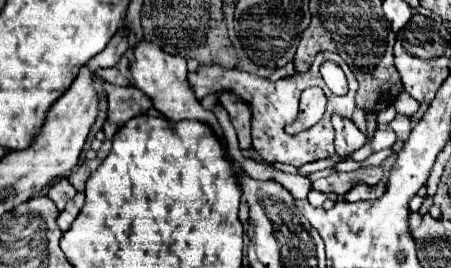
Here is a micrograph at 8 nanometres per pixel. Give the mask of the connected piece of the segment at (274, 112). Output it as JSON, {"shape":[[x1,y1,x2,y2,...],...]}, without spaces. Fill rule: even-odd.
{"shape":[[329,52,329,60,333,60,335,64,339,64,349,80,349,94,347,96,335,96,331,94,331,90,327,88,327,84,323,82,321,74,319,74,319,66,321,66,321,56,315,60,313,68,309,68,305,74,293,74,291,78,281,78,277,82,271,82,267,78,259,78,255,74,247,74,241,70,229,70,229,68,221,68,221,66,199,66,199,70,195,74,189,74,189,82,195,90,197,100,209,96,209,94,221,94,221,92,233,92,235,96,239,96,243,102,247,102,251,106,251,136,253,136,253,148,257,150,257,154,273,164,273,162,283,162,283,164,291,164,291,166,303,166,307,162,315,162,319,158,331,158,335,154,335,130,331,124,331,116,339,114,343,118,353,116,353,98,355,98,355,90,357,90,357,80,353,76,353,72,349,70,349,66,341,60,339,54],[309,86,321,86,323,92,329,98,329,106,325,112,325,120,323,120,323,128,311,128,305,132,299,132,295,136,287,136,283,132,283,126,293,122,297,112,299,112,299,96,305,88]]}

